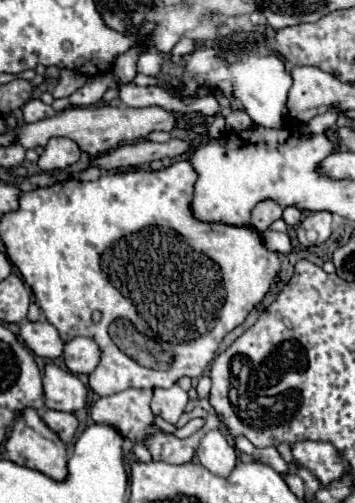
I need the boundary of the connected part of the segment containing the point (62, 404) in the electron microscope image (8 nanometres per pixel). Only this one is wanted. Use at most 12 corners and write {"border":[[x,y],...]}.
{"border":[[67,370],[43,372],[45,406],[77,412],[87,388]]}

